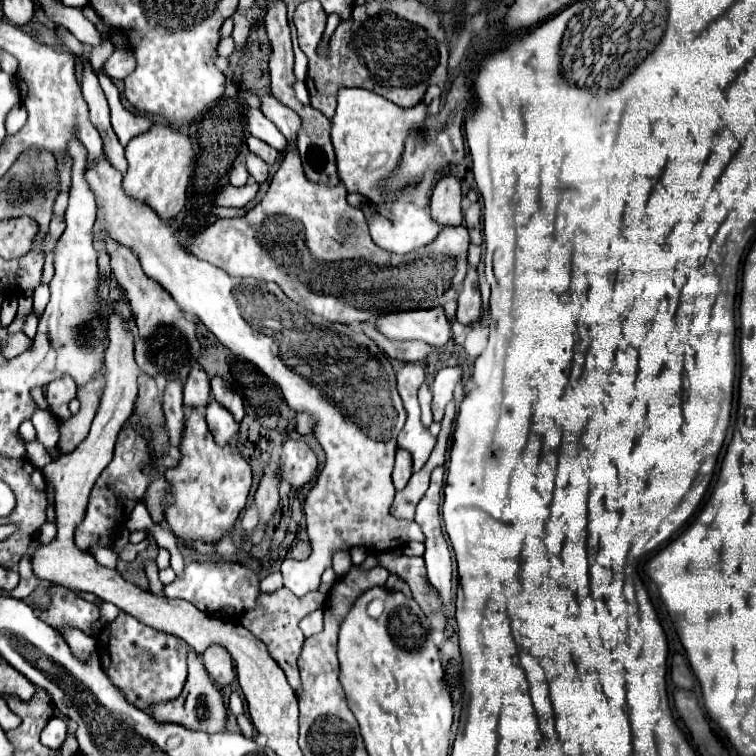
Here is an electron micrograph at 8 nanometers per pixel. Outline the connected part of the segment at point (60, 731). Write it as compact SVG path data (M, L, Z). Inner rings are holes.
M53 717L45 725L45 729L41 731L41 743L45 747L49 747L49 749L59 749L59 745L63 745L63 737L65 735L67 735L65 721L61 721L59 717Z

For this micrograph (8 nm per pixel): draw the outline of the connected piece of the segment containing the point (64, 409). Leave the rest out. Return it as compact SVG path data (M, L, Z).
M61 375L59 379L55 379L53 383L47 385L45 397L47 397L49 405L51 405L51 413L55 415L59 421L71 417L67 405L69 405L69 401L75 397L75 391L77 391L77 387L75 387L75 381L73 381L71 375Z

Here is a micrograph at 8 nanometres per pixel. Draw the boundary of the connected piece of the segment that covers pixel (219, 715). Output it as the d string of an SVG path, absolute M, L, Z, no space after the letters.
M190 649L187 653L188 676L183 688L183 693L171 701L161 701L151 705L147 711L157 723L175 723L191 731L205 731L205 733L217 733L221 731L225 723L225 705L219 689L209 681L209 675L205 673L205 667L198 654Z

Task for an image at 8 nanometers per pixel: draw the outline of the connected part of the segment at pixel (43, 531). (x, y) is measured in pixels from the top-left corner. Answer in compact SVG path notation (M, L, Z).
M47 521L47 523L41 525L41 529L39 529L39 541L41 541L41 543L45 543L45 545L51 543L51 541L55 539L55 535L57 535L55 523L49 523L49 521Z

